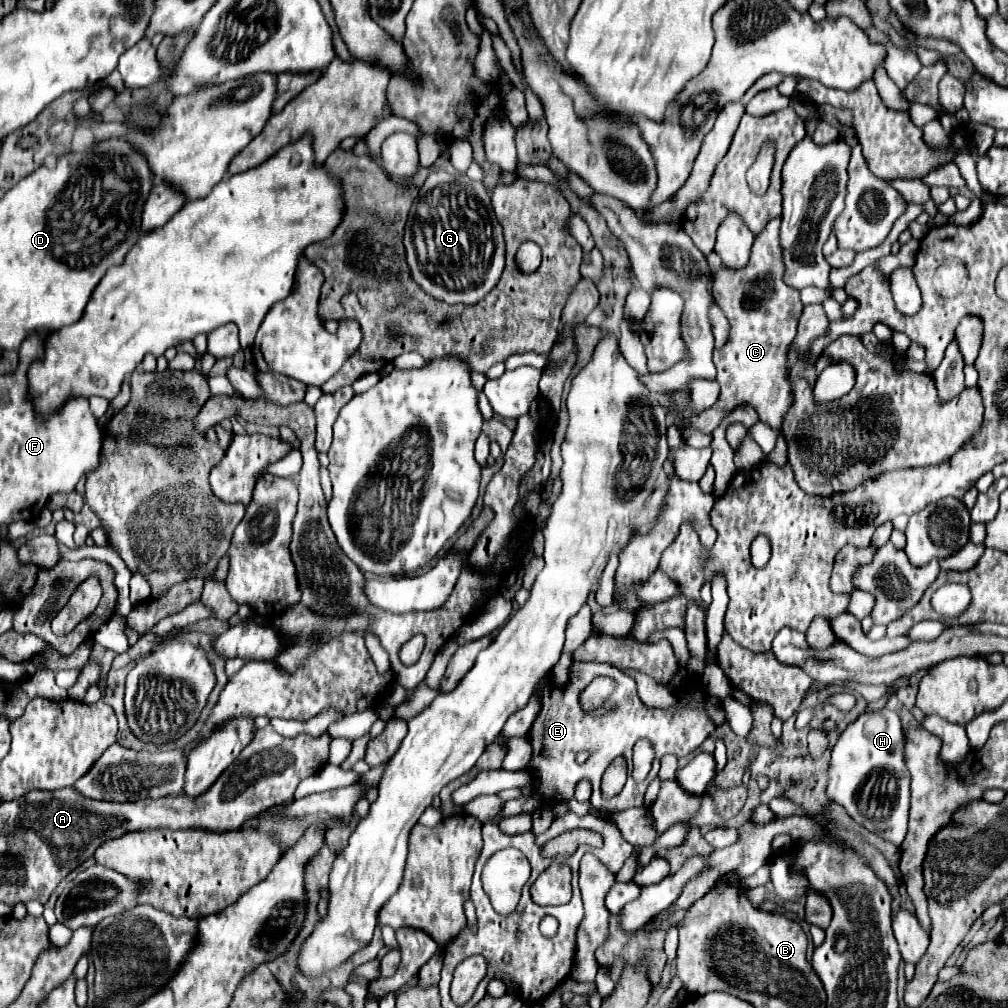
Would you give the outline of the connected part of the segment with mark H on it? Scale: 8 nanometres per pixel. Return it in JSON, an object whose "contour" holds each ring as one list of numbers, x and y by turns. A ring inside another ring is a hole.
{"contour":[[890,710,864,712,840,734,832,748,826,796,842,804,846,812,868,830,900,846,908,828,910,774,904,758,904,728,900,716]]}

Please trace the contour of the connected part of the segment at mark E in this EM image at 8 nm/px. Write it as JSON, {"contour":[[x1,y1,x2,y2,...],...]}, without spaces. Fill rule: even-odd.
{"contour":[[572,660,572,666,570,666,570,670,568,670,568,682,566,682,566,684,556,684,554,678,552,678,552,672,548,672,544,680,546,680,546,682,544,682,542,690,538,692,542,708,540,708,538,716,534,718,532,728,528,730,528,742,530,742,530,746,532,746,532,758,530,758,526,770,528,770,530,776,532,776,532,784,526,786,526,788,520,788,520,796,518,796,518,798,504,802,504,808,500,810,498,820,506,818,506,816,520,814,522,808,524,808,524,804,526,804,532,796,536,796,536,794,540,794,540,792,542,792,544,796,552,796,550,792,556,792,556,790,552,790,552,786,560,786,560,790,566,790,566,786,568,786,566,780,570,780,570,798,572,798,576,784,578,784,580,780,584,780,584,778,592,782,591,803,594,808,602,808,602,810,628,810,628,808,644,806,644,794,646,794,648,782,638,784,638,782,634,782,634,778,631,775,633,766,632,748,634,748,636,740,646,738,646,740,650,740,652,746,656,748,656,758,654,758,654,764,652,764,652,770,650,770,650,780,652,780,652,778,658,774,660,758,662,758,664,754,674,754,674,756,682,758,682,756,686,756,688,752,692,752,692,750,696,748,696,744,700,746,700,744,712,734,712,730,716,728,716,726,712,726,712,720,710,720,704,712,692,710,680,696,678,696,678,704,676,704,674,708,668,708,668,710,646,706,646,704,640,700,640,696,638,696,638,690,636,690,634,680,632,680,630,676,626,676,624,672,620,672,616,666,608,666,608,664,590,664,590,662,584,662,584,660],[602,674,604,674,604,676,612,676,612,678,618,682,618,688,608,696,608,700,606,700,596,712,586,714,586,712,582,712,582,708,578,706,578,690,584,690,584,688,592,682,592,678,602,676],[580,750,588,750,588,752,590,752,590,756,588,756,588,760,586,760,584,764,578,764,578,762,576,762,576,756,578,756],[616,756,626,756,628,778,620,794,610,799,604,799,602,798,600,780,598,780,598,768,600,768,600,764,602,764,602,772,604,772,606,766,608,766,608,762,612,762]]}

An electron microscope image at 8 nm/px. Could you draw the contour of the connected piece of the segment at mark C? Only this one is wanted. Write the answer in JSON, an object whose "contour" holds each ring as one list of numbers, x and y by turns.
{"contour":[[780,218,770,220,768,226,764,226,764,230,754,238,748,266,742,266,740,270,728,270,728,266,720,266,714,278,712,292,720,310,728,316,732,326,726,346,714,350,720,396,714,406,694,414,690,410,689,396,684,390,668,392,675,405,672,412,674,422,679,426,682,420,686,420,692,428,704,434,712,434,734,408,750,404,758,412,760,422,768,424,774,430,780,430,784,416,794,402,788,370,788,350,796,336,798,318,804,308,800,290,792,290,788,284,784,284]]}

